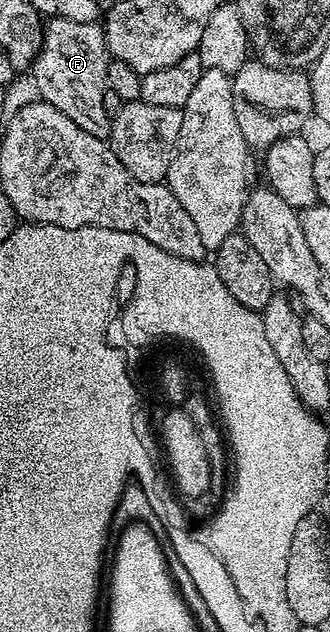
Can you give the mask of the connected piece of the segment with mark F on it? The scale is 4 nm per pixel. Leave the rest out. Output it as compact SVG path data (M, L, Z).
M51 18L46 21L45 35L43 38L43 51L35 57L33 73L35 72L35 88L38 99L47 104L57 106L61 114L73 118L85 134L93 134L97 138L107 140L111 135L112 113L105 110L104 95L107 86L107 62L109 53L107 51L107 37L104 29L98 23L73 22L72 20L61 20Z

